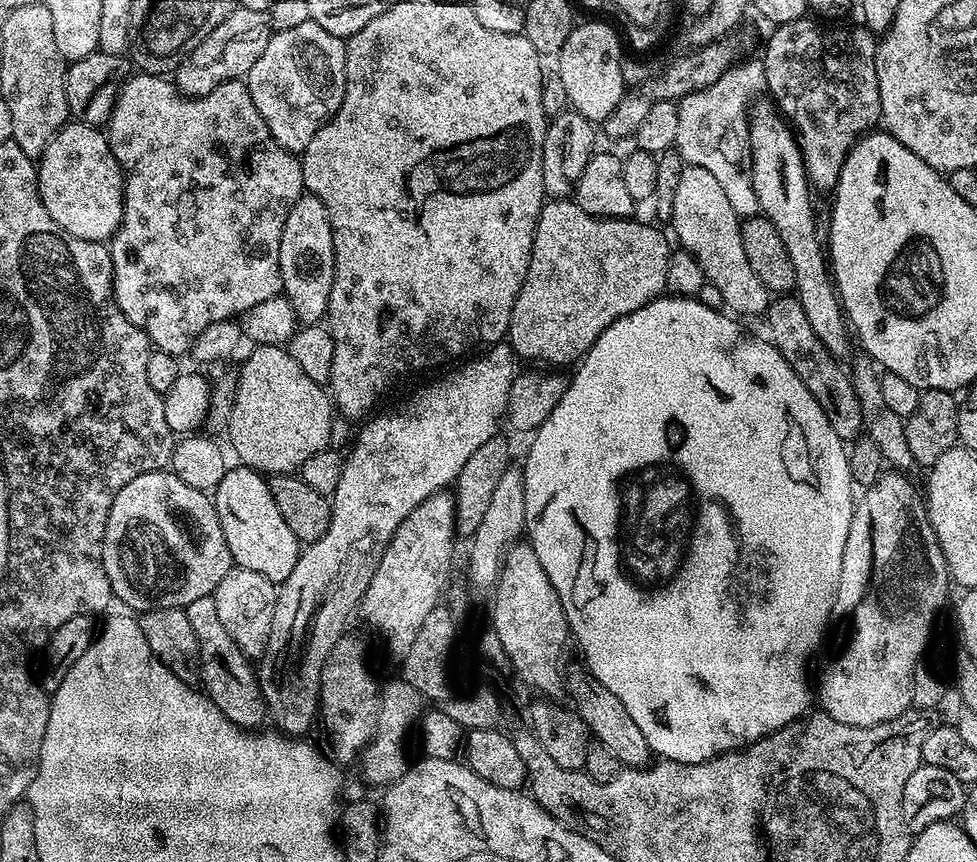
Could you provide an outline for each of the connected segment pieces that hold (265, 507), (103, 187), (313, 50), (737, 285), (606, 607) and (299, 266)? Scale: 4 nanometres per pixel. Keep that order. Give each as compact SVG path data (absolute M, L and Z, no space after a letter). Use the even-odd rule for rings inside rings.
M229 467L225 471L222 482L218 482L211 493L226 546L230 546L232 563L237 568L255 570L271 584L283 585L291 581L294 574L295 563L302 551L300 540L294 538L290 526L286 526L286 521L274 502L274 494L270 494L267 479L252 468L235 467Z
M69 122L50 138L46 150L38 157L36 187L40 189L46 210L50 210L50 218L54 218L62 230L74 234L74 238L111 241L124 209L124 171L110 150L107 135L97 125Z
M307 20L291 30L273 32L270 42L266 42L266 50L262 50L262 58L250 66L246 77L250 98L274 142L286 151L303 154L306 146L310 146L310 138L342 106L346 90L344 45L341 37Z
M693 164L681 167L678 190L674 190L672 203L671 235L674 240L676 235L680 243L677 245L690 253L698 266L702 266L705 281L719 291L722 305L729 313L741 317L763 317L768 311L770 293L762 278L754 274L750 258L746 258L740 233L741 223L741 217L734 214L734 206L730 206L721 184L707 170Z
M664 294L664 295L661 295L661 296L660 296L660 297L659 297L659 298L657 298L657 299L655 299L655 300L651 300L651 302L650 302L650 303L648 303L648 304L647 304L647 305L646 305L646 306L642 306L642 307L641 307L641 308L639 308L639 309L638 309L638 310L634 310L634 311L633 311L633 312L631 312L631 313L630 313L630 314L626 314L626 315L625 315L625 316L623 316L623 317L622 317L622 318L618 318L618 319L617 319L617 320L615 320L615 321L614 321L614 322L613 322L613 324L612 324L612 325L611 325L611 326L609 326L609 328L607 328L607 330L605 330L605 332L603 332L603 334L602 334L602 335L600 335L600 336L599 336L599 338L597 338L597 340L596 340L596 341L595 341L595 342L594 342L594 346L593 346L593 347L592 347L592 349L591 349L591 350L590 350L590 351L588 351L588 352L587 352L587 354L586 354L586 355L584 355L584 357L583 357L583 358L582 358L582 359L581 359L581 360L580 360L580 361L579 361L579 364L578 364L578 367L577 367L577 368L576 368L576 369L575 369L575 371L576 371L576 370L577 370L577 372L576 372L576 373L574 373L574 374L573 374L573 376L570 376L570 379L569 379L569 380L568 380L568 389L566 389L566 390L565 390L565 391L564 391L564 393L563 393L563 394L562 394L562 398L561 398L561 399L560 399L560 401L559 401L559 402L558 402L558 406L554 406L554 410L553 410L553 411L552 411L552 413L551 413L551 414L550 414L550 418L546 418L546 422L542 422L542 426L541 426L541 427L540 427L540 428L538 428L538 429L536 429L536 431L535 431L535 433L534 433L534 435L533 435L533 436L532 436L532 437L531 437L531 440L532 440L532 439L533 439L533 440L532 440L532 445L530 445L530 446L529 446L529 448L528 448L528 457L526 457L526 458L525 458L525 460L524 460L524 462L522 462L522 469L523 469L523 474L524 474L524 482L525 482L525 529L526 529L526 540L527 540L527 542L528 542L528 543L529 543L529 544L531 544L531 546L532 546L532 547L533 547L533 548L534 548L534 552L535 552L535 554L538 554L538 559L539 559L539 561L540 561L540 562L542 562L542 567L543 567L543 569L544 569L544 570L546 570L546 575L547 575L547 577L548 577L548 578L550 578L550 582L552 582L552 583L553 583L553 586L554 586L554 588L555 588L555 590L557 590L557 592L558 592L558 598L560 598L560 599L561 599L561 604L562 604L562 606L563 606L563 607L564 607L564 610L565 610L565 616L566 616L566 618L567 618L567 619L568 619L568 624L569 624L569 626L570 626L570 628L571 628L571 635L572 635L572 636L573 636L573 637L575 637L575 639L576 639L576 640L577 640L577 641L578 641L578 639L580 639L580 648L581 648L581 650L582 650L582 651L584 651L584 660L585 660L585 662L586 662L586 663L588 663L588 668L589 668L589 670L587 670L587 671L588 671L588 672L589 672L589 673L590 673L590 676L591 676L591 677L592 677L592 678L594 678L594 679L596 679L596 680L597 680L597 681L598 681L598 682L600 682L600 683L601 683L601 684L602 684L602 686L606 686L606 688L607 688L607 690L610 690L610 694L614 694L614 695L615 695L615 696L616 696L616 697L617 697L617 698L618 698L618 702L622 702L622 706L626 706L626 710L627 710L627 712L629 712L629 714L630 714L630 718L634 718L634 722L635 722L635 723L636 723L636 725L637 725L637 726L638 726L638 730L642 730L642 734L643 734L643 735L644 735L644 737L646 737L646 742L647 742L647 743L648 743L648 745L649 745L649 746L650 746L650 747L651 747L651 748L652 748L652 751L653 751L653 753L655 753L655 755L656 755L656 756L657 756L657 757L660 757L660 758L663 758L663 759L666 759L666 760L677 760L677 761L678 761L678 762L682 762L682 763L683 763L683 764L697 764L697 763L698 763L698 762L702 762L702 761L703 761L703 760L713 760L713 758L714 758L714 757L716 757L716 756L721 756L721 754L723 754L723 752L734 752L734 751L736 751L736 749L737 749L737 748L742 748L742 747L745 747L745 746L747 746L747 745L749 745L749 744L752 744L752 743L754 743L754 742L755 742L755 741L756 741L756 740L760 740L760 739L761 739L761 738L762 738L762 737L764 737L764 736L768 736L768 735L770 735L770 733L771 733L771 732L776 732L776 731L777 731L777 730L779 730L779 728L781 728L781 727L782 727L782 726L786 726L786 725L787 725L787 724L789 724L789 722L791 722L791 721L792 721L792 720L798 720L798 719L800 719L800 717L801 717L801 716L803 716L803 715L805 715L805 713L807 713L807 712L808 712L808 711L809 711L809 708L808 708L808 659L810 659L810 658L811 658L811 656L812 656L812 651L814 651L814 650L815 650L815 648L816 648L816 647L818 647L818 646L819 646L819 644L820 644L820 639L822 639L822 638L823 638L823 636L824 636L824 627L826 627L826 626L827 626L827 624L828 624L828 627L829 627L829 624L830 624L830 617L831 617L831 616L832 616L832 615L833 615L833 611L832 611L832 603L833 603L833 602L835 602L835 601L836 601L836 591L838 591L838 590L839 590L839 588L840 588L840 575L841 575L841 574L842 574L842 550L846 550L846 538L847 538L847 537L848 537L848 535L849 535L849 534L850 534L850 522L851 522L851 521L852 521L852 509L853 509L853 507L854 507L854 495L853 495L853 496L852 496L852 488L853 488L853 489L854 489L854 481L853 481L853 478L852 478L852 471L851 471L851 470L850 470L850 462L849 462L849 461L848 461L848 454L849 454L849 449L848 449L848 448L847 448L847 447L846 447L846 444L845 444L845 441L842 441L842 440L840 440L840 439L839 439L839 438L838 438L838 434L834 434L834 426L830 426L830 418L826 418L826 414L825 414L825 413L824 413L824 411L823 411L823 410L822 410L822 406L821 406L821 405L820 405L820 403L819 403L819 402L818 402L818 401L816 401L816 399L815 399L815 398L814 398L814 394L810 394L810 390L806 390L806 382L802 382L802 378L798 378L798 374L794 374L794 370L793 370L793 369L792 369L792 367L791 367L791 366L790 366L790 362L786 362L786 358L782 358L782 354L781 354L781 353L780 353L780 352L779 352L779 350L777 350L777 348L775 348L775 347L774 347L774 345L773 345L773 344L772 344L772 343L771 343L771 342L769 342L769 341L768 341L768 340L767 340L767 339L764 339L764 340L759 340L759 338L758 338L758 337L756 337L756 336L751 336L751 334L750 334L750 333L748 333L748 332L743 332L743 330L742 330L742 329L740 329L740 324L739 324L739 322L740 322L740 323L741 323L741 321L740 321L740 320L739 320L739 319L736 319L736 318L733 318L733 317L732 317L732 316L731 316L731 315L728 315L728 314L725 314L725 313L724 313L724 312L723 312L723 311L721 311L721 309L720 309L720 308L719 308L719 307L712 307L712 306L710 306L710 305L704 305L704 304L703 304L703 302L702 302L702 301L700 301L700 300L698 300L698 299L697 299L697 298L693 298L693 297L690 297L690 296L674 296L674 295L671 295L671 294ZM684 532L692 532L692 537L690 537L690 538L689 538L689 540L688 540L688 553L686 553L686 554L685 554L685 556L684 556Z
M305 194L294 202L282 226L282 246L278 246L278 266L282 274L282 292L292 303L301 325L319 325L328 314L328 299L334 274L332 227L326 206L317 196Z

